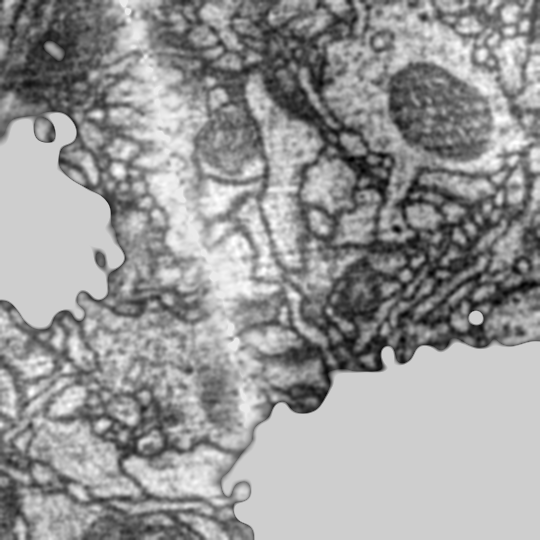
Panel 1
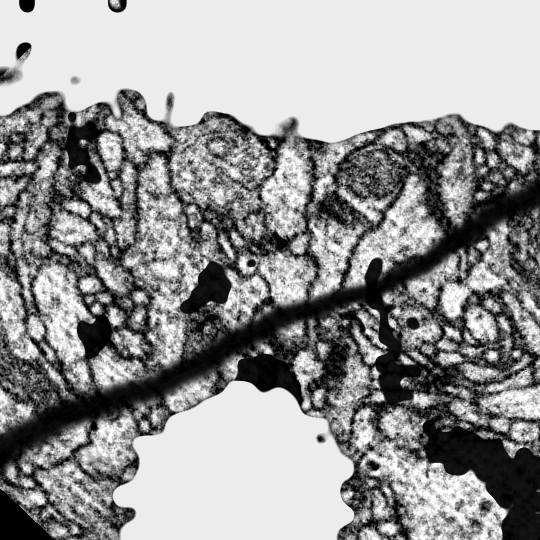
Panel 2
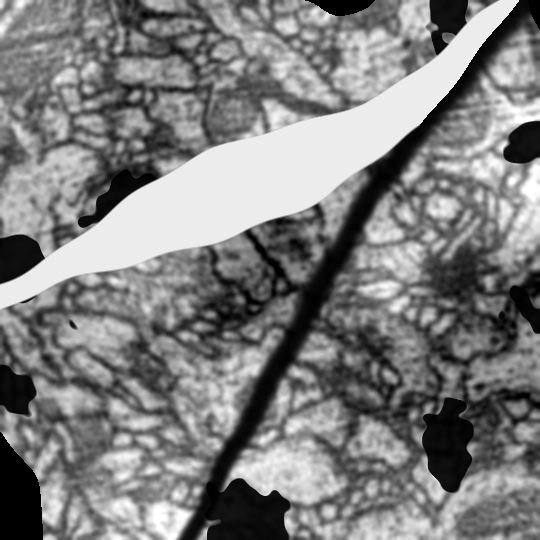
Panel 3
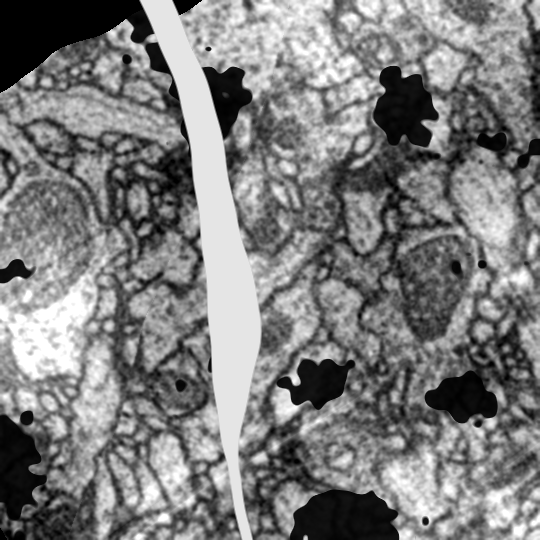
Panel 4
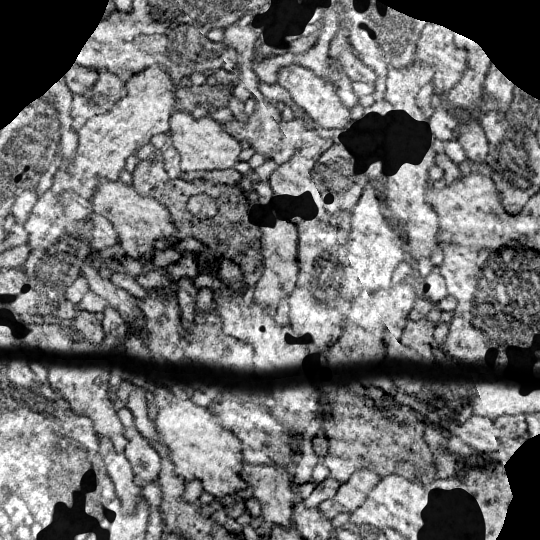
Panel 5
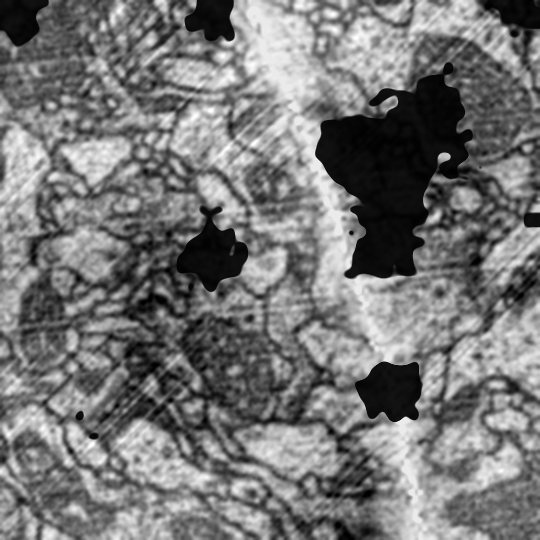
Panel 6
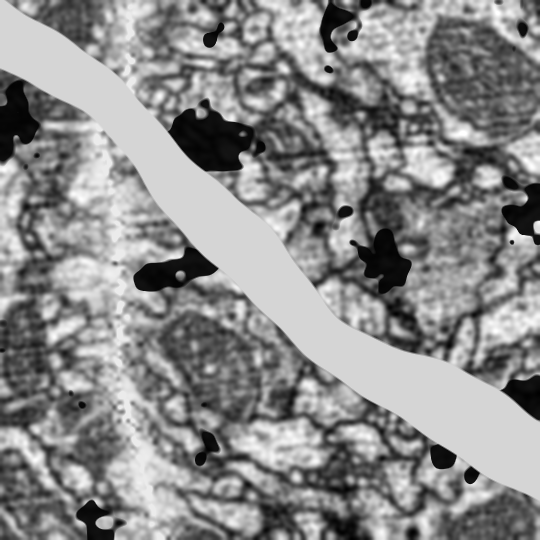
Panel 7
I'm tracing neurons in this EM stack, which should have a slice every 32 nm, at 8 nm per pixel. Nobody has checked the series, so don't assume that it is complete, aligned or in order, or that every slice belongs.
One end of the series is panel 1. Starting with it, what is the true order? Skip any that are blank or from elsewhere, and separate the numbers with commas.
1, 2, 3, 4, 5, 6, 7

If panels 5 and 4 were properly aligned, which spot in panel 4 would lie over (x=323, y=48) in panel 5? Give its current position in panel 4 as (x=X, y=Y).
(x=143, y=505)

